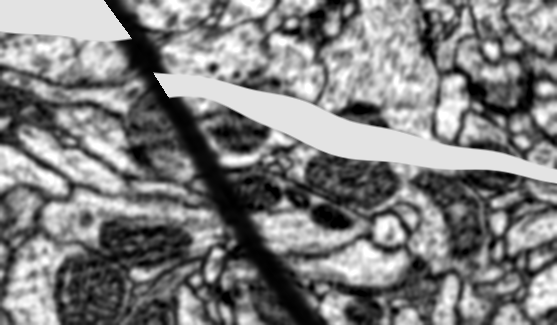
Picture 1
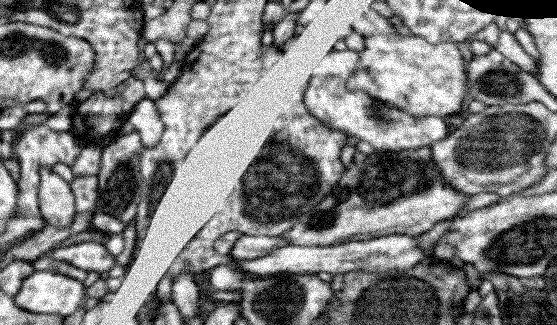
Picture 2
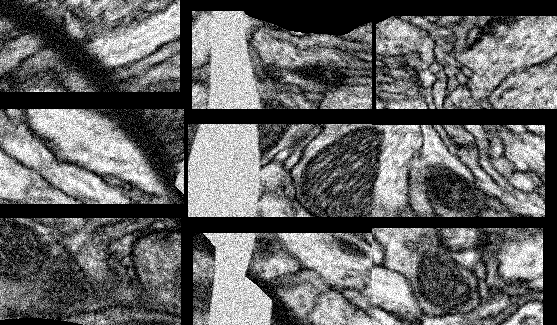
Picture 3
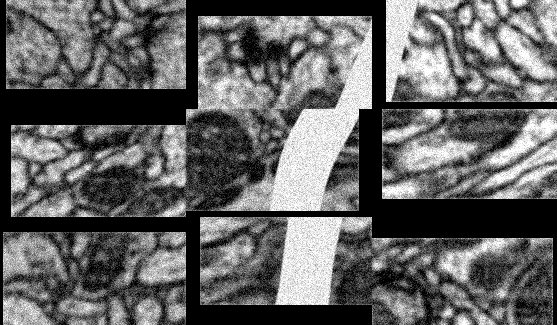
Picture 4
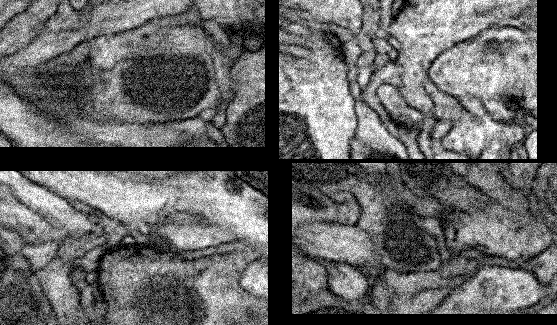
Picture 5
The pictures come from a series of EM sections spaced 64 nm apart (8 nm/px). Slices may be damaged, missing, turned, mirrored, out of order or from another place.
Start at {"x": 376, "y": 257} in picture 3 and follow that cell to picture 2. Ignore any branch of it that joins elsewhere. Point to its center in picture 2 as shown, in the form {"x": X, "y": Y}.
{"x": 251, "y": 247}

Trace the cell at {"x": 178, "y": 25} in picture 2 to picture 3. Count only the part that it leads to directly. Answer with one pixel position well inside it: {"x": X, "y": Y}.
{"x": 393, "y": 38}

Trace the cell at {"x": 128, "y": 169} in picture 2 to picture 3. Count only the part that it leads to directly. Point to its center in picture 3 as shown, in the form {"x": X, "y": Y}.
{"x": 443, "y": 174}

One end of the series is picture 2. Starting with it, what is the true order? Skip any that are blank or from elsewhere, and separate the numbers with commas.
2, 1, 4, 5, 3

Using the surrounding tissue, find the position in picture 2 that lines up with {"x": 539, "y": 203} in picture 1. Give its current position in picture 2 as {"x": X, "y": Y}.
{"x": 88, "y": 231}

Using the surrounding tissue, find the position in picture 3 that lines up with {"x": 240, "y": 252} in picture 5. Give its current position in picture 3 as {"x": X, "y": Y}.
{"x": 305, "y": 284}

